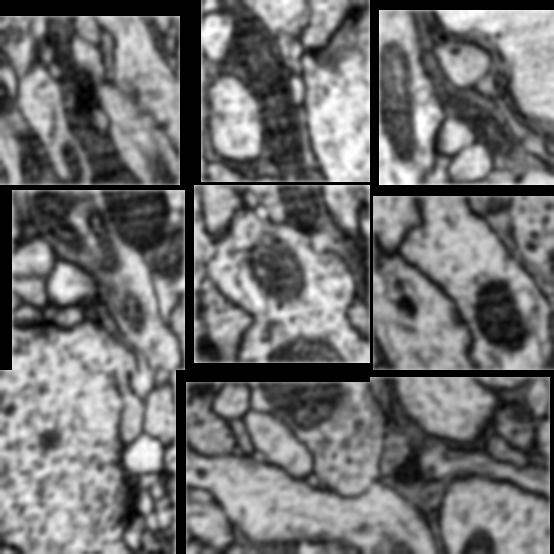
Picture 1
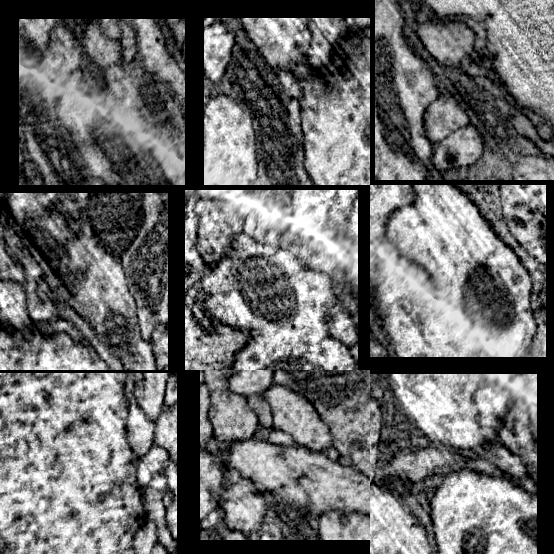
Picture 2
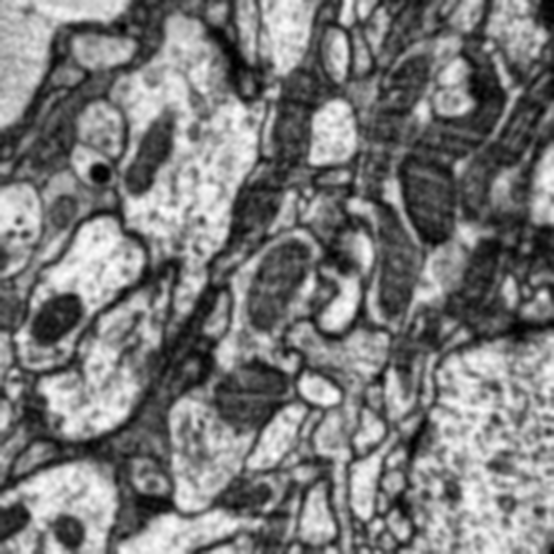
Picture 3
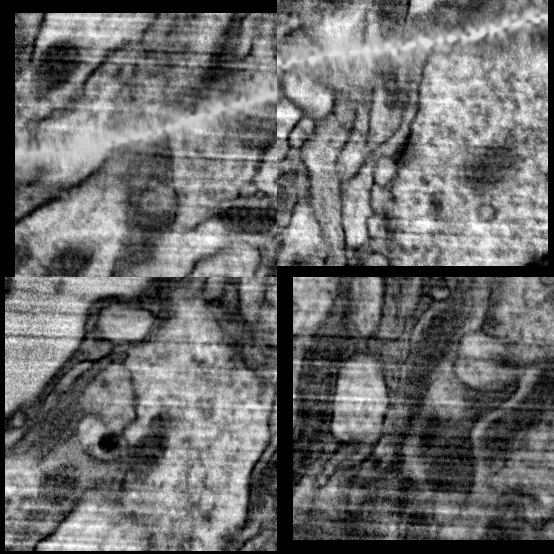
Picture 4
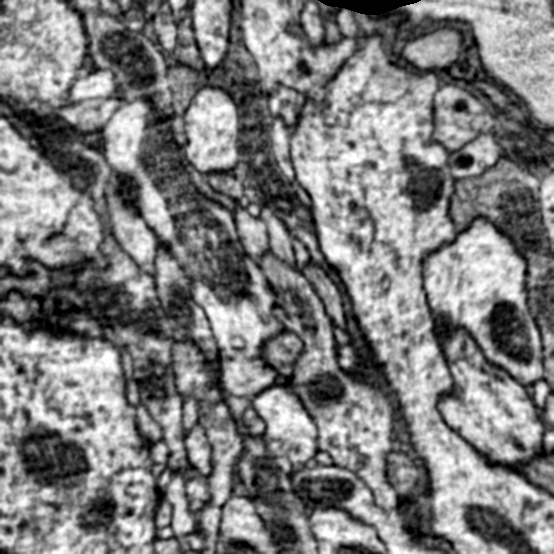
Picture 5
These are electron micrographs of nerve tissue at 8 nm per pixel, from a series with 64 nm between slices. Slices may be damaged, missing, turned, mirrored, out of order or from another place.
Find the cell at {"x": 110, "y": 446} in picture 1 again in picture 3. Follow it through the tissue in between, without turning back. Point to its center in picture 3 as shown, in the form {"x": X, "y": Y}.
{"x": 528, "y": 415}

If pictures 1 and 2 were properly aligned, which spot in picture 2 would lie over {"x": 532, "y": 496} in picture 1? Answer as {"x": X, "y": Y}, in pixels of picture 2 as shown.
{"x": 525, "y": 498}

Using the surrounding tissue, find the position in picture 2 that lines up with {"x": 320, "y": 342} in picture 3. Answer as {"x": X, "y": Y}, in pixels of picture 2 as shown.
{"x": 225, "y": 348}

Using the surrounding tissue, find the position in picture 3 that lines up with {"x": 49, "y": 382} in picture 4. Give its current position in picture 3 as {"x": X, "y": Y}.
{"x": 28, "y": 110}

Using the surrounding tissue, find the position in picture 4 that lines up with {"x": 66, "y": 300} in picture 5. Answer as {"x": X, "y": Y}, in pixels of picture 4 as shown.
{"x": 486, "y": 18}

